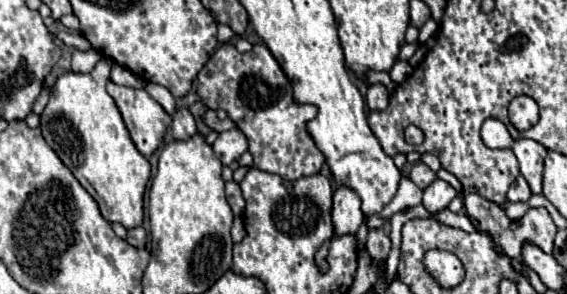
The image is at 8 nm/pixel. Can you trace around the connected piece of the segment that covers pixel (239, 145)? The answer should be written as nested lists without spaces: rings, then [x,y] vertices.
[[[230,129],[230,131],[220,133],[212,147],[214,147],[216,157],[218,157],[224,165],[230,165],[230,163],[236,161],[244,151],[248,151],[248,139],[242,135],[240,129]]]

